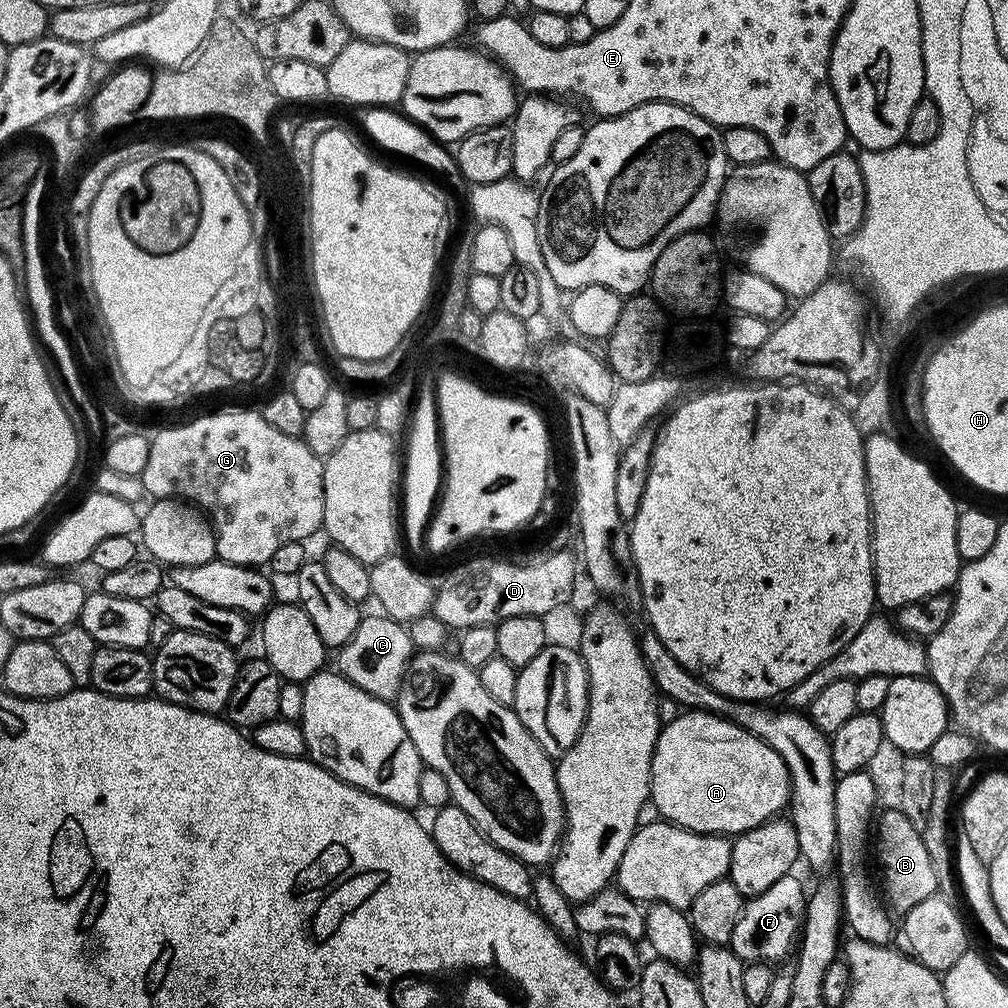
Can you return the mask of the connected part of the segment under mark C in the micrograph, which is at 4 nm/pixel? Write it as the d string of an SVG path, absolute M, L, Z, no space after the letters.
M381 613L361 617L354 638L339 649L335 667L341 676L345 676L354 686L366 690L366 694L379 700L395 701L408 674L408 665L412 662L414 649L410 642L407 627L401 622L390 619Z

